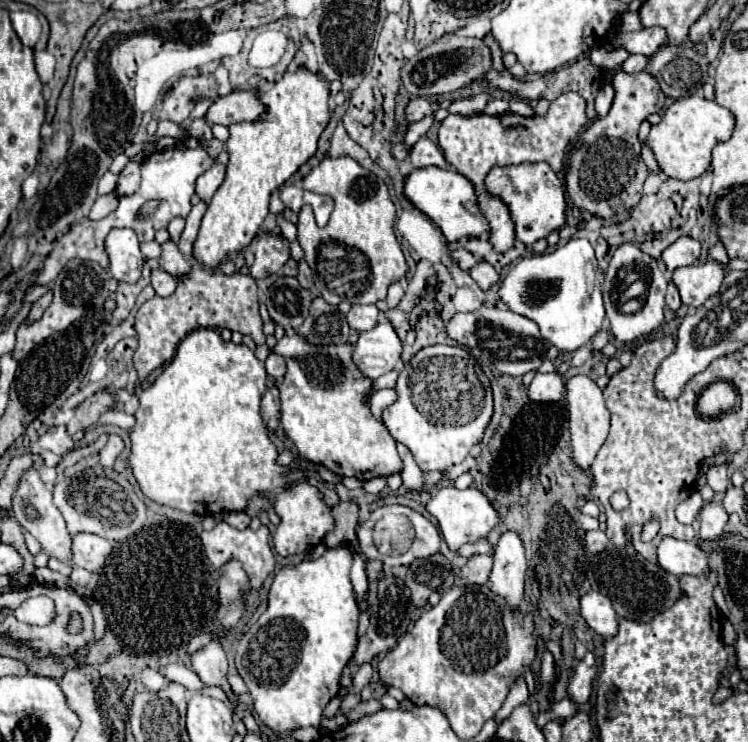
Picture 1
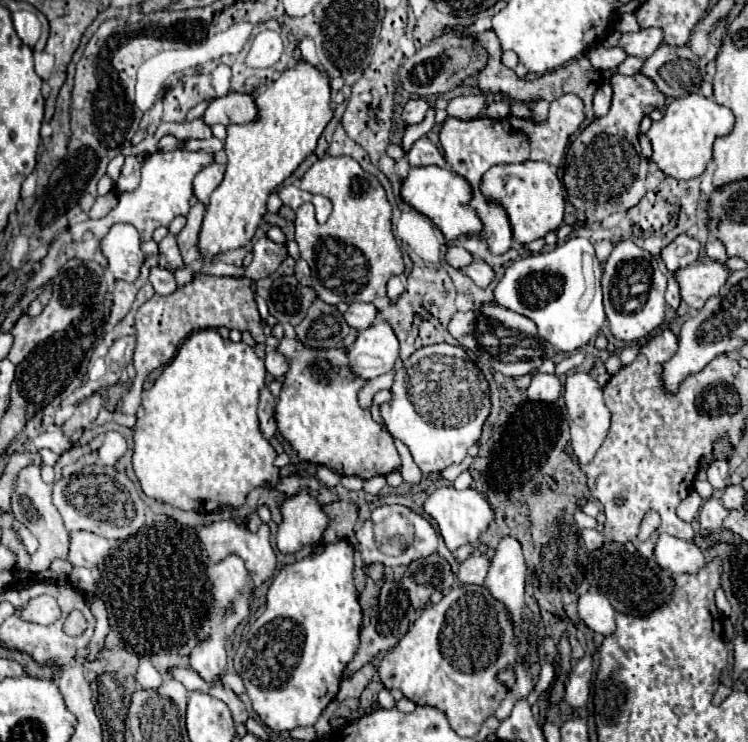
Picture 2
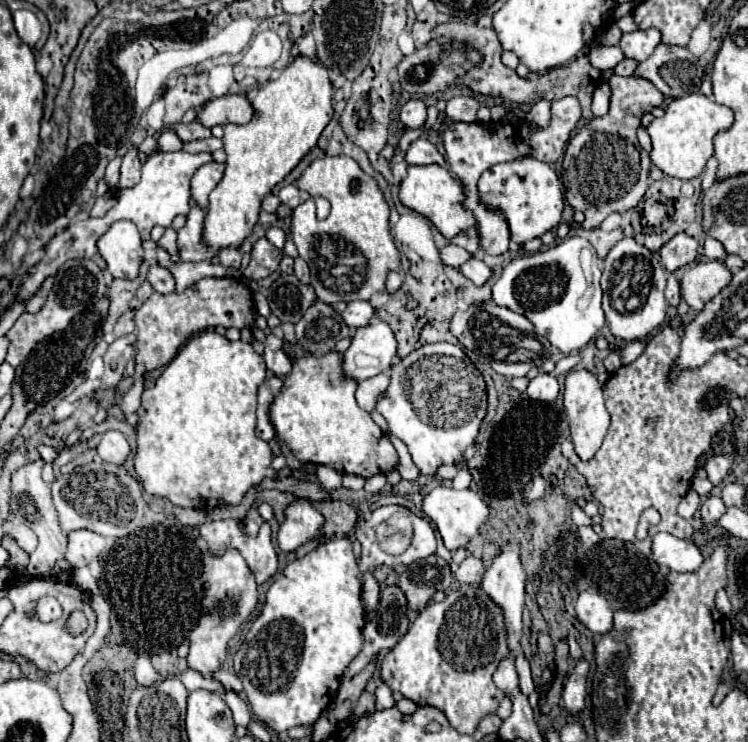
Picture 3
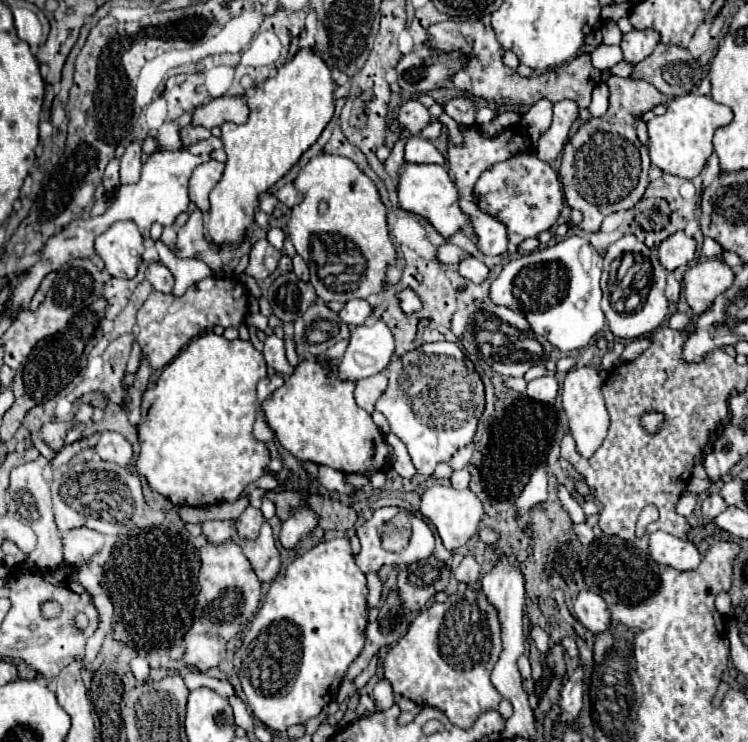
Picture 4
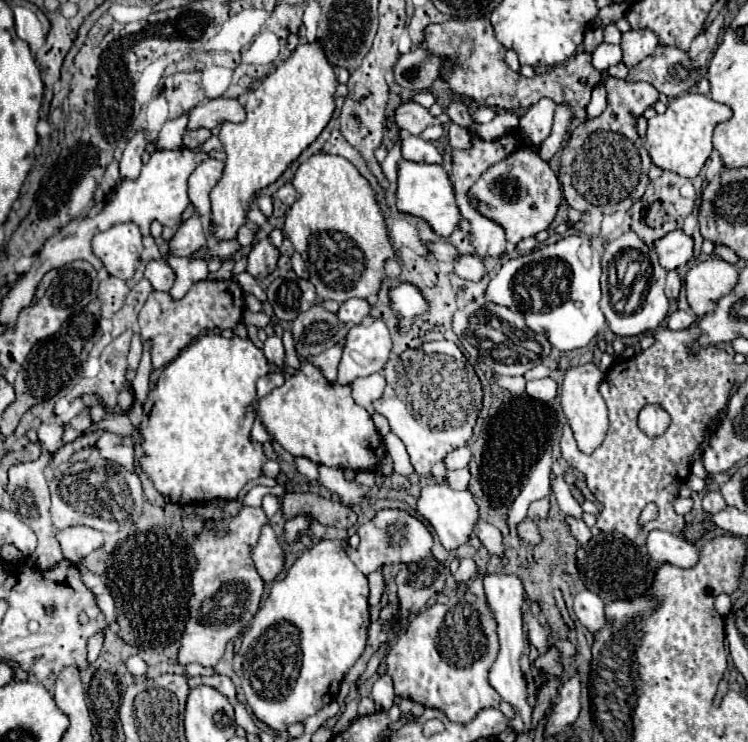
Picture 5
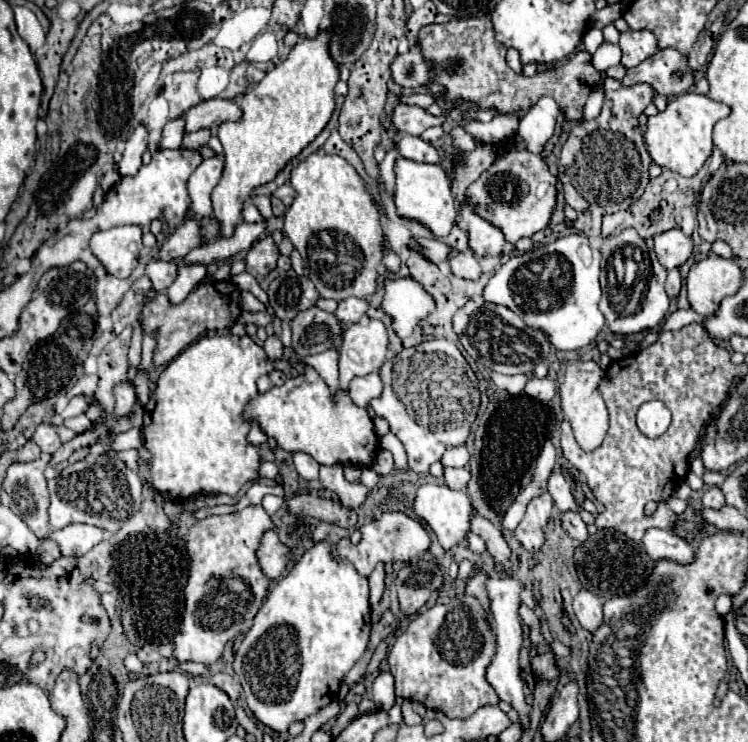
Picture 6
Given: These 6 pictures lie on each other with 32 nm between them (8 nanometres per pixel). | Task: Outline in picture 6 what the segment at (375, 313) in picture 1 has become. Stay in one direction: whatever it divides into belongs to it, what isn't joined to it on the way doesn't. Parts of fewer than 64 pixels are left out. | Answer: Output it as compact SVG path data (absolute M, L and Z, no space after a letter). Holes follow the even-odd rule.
M346 298L342 302L338 302L338 308L334 312L334 316L344 322L346 326L358 322L368 310L368 302L366 300L360 300L360 298Z

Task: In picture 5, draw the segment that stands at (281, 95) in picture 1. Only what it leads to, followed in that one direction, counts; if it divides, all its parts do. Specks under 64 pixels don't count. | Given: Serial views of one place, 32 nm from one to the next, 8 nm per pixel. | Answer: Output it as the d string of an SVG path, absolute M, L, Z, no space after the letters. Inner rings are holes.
M322 40L298 44L288 60L278 64L272 74L268 74L256 88L248 92L248 98L242 102L246 110L246 120L240 124L224 122L220 126L218 138L226 150L226 174L222 176L222 200L212 200L210 224L212 224L212 236L216 240L234 238L238 228L246 224L246 210L252 204L254 194L266 188L268 184L272 184L288 168L288 164L292 164L300 156L300 152L320 136L320 132L326 128L334 112L336 84L338 84L336 72L326 58Z

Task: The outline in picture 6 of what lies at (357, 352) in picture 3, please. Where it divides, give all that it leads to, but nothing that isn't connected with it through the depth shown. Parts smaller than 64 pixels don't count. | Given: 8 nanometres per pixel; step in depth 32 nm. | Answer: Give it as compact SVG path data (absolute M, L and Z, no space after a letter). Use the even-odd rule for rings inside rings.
M380 320L350 324L342 334L340 354L340 388L346 390L354 376L376 372L386 360L388 334Z

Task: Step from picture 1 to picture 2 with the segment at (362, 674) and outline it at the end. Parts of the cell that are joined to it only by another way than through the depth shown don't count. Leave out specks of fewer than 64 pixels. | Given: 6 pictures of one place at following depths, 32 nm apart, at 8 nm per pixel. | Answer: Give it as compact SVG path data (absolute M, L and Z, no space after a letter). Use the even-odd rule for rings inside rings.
M366 664L362 670L358 670L350 680L340 684L340 694L336 696L336 700L346 700L346 698L360 698L362 690L366 688L366 684L370 682L374 674L374 666Z

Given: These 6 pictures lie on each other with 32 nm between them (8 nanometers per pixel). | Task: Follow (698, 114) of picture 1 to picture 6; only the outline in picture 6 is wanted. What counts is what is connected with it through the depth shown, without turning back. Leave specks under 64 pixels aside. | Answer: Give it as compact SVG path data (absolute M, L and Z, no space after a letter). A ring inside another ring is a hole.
M686 92L680 96L674 96L668 100L668 106L664 112L658 112L656 116L648 118L646 124L646 150L650 152L652 160L662 166L670 168L682 176L694 176L706 158L712 152L712 128L718 120L726 118L730 114L730 108L722 102L714 102L708 96Z

